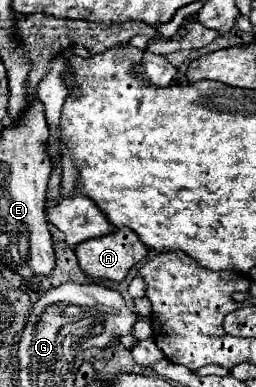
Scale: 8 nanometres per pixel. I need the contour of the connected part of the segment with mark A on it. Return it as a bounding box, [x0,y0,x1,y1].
[76,227,148,281]

